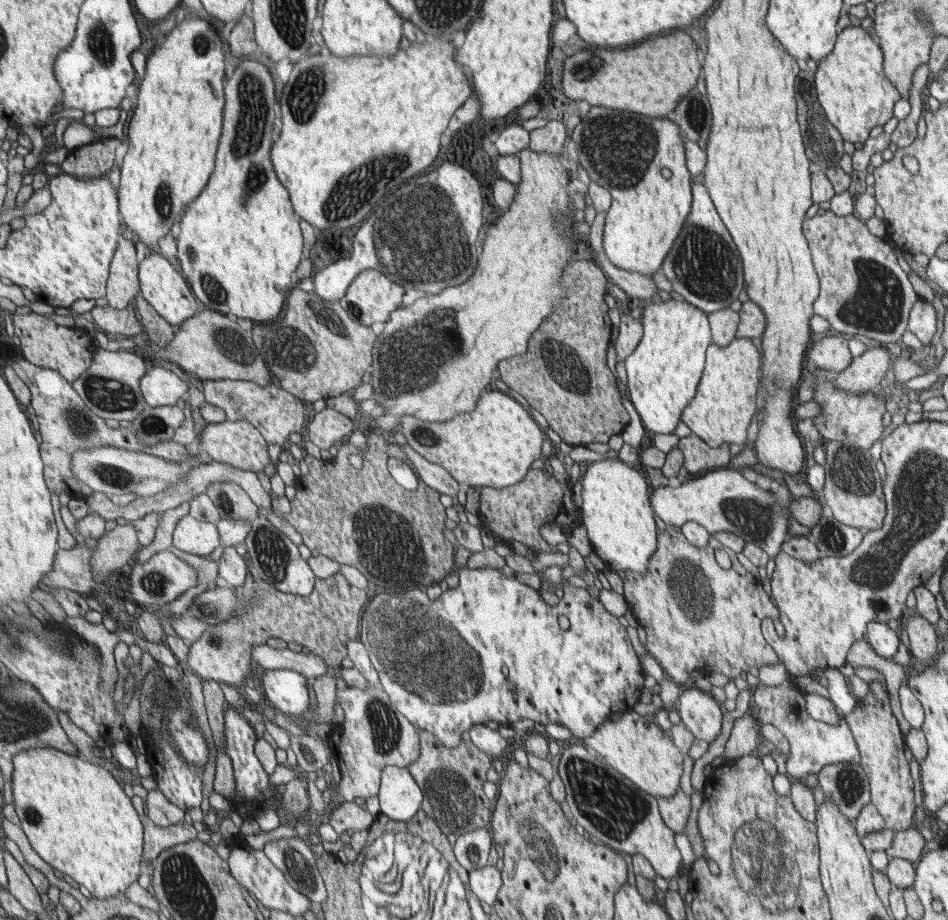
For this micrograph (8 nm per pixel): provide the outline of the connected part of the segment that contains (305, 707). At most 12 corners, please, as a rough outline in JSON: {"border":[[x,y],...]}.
{"border":[[266,669],[267,704],[289,716],[309,712],[309,680]]}

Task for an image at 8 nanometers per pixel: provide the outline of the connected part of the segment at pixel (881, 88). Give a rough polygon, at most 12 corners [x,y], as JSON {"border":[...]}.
{"border":[[842,29],[815,72],[843,141],[891,122],[901,94],[866,29]]}

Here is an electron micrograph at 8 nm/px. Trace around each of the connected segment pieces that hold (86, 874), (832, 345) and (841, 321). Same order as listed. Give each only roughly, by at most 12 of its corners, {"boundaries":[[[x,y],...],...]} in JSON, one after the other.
{"boundaries":[[[55,748],[13,756],[31,848],[108,899],[144,826],[114,776]],[[822,338],[810,345],[807,360],[837,374],[852,363],[848,340]],[[830,209],[802,230],[831,330],[899,347],[919,296],[887,240]]]}

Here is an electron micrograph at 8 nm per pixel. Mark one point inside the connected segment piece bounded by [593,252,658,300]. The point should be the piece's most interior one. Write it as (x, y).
(636, 285)

